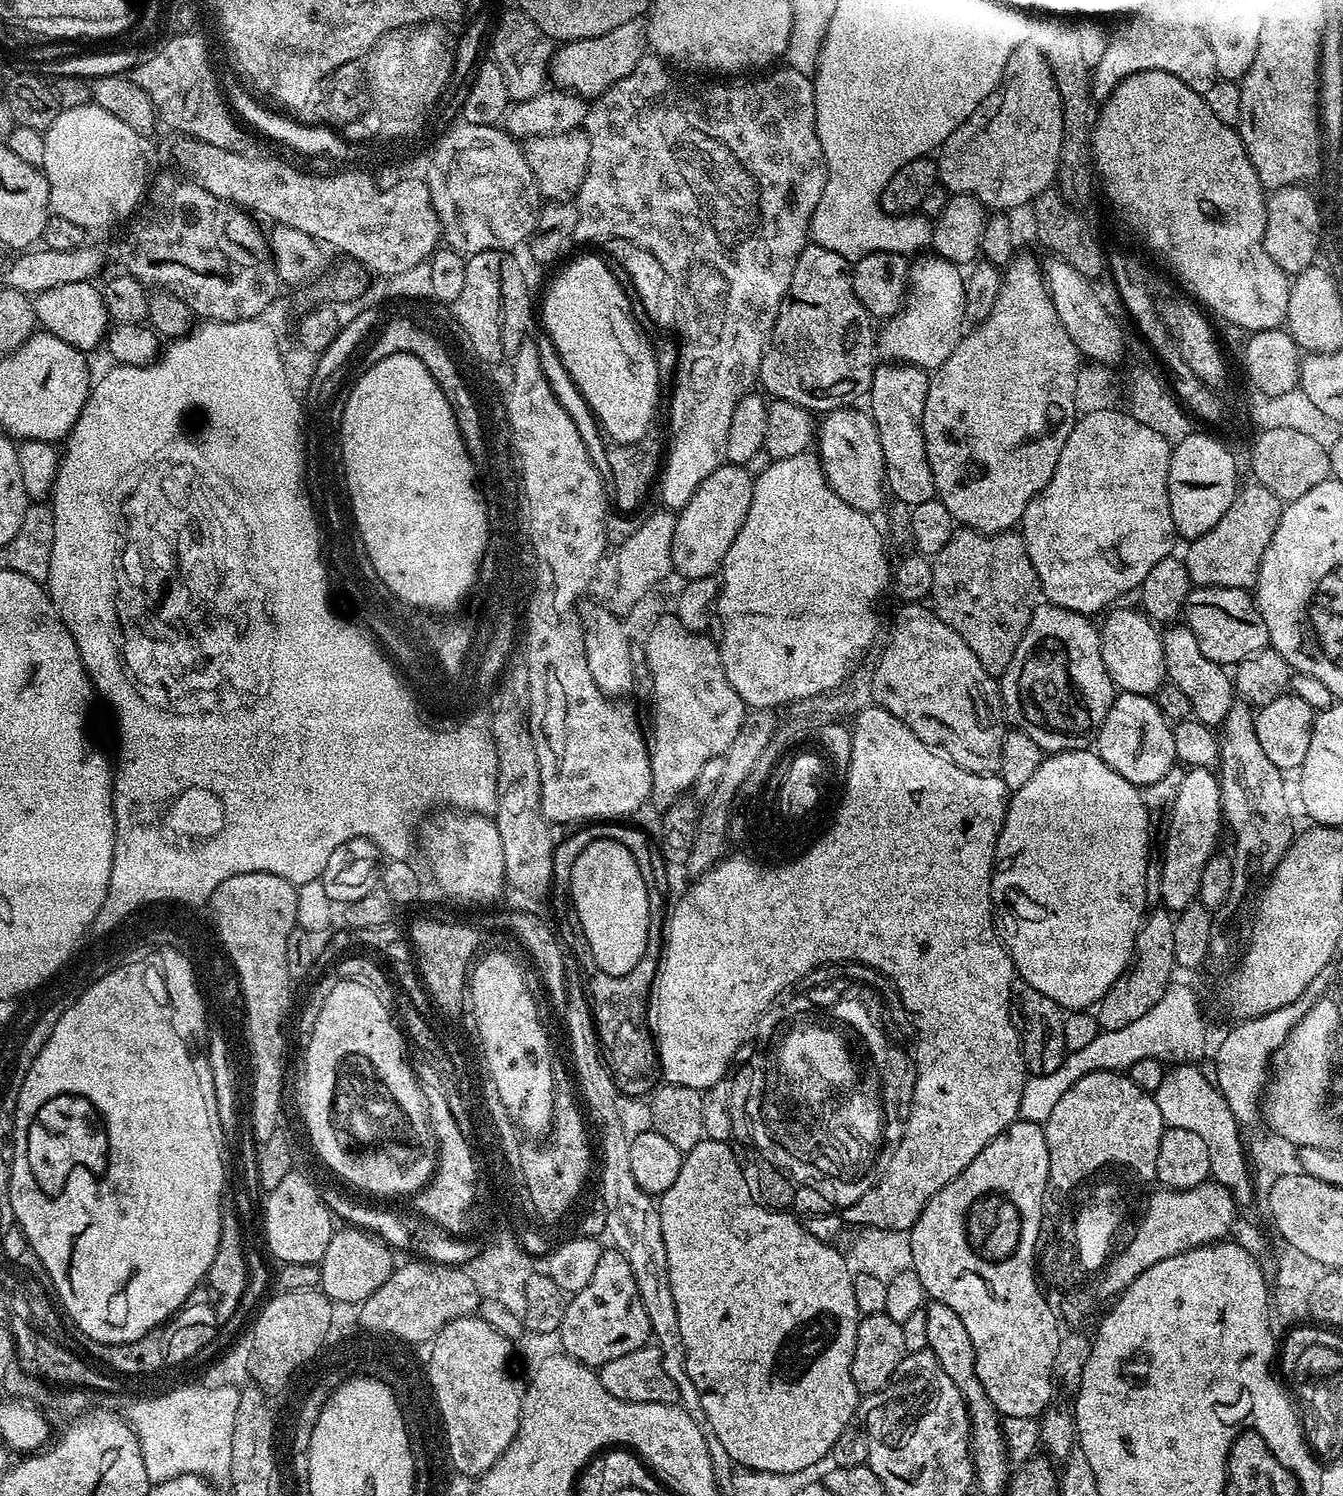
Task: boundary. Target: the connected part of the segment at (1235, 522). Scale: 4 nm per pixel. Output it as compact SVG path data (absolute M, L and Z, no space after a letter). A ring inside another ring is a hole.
M1255 482L1249 484L1249 488L1241 487L1237 491L1234 502L1230 502L1230 510L1218 518L1218 526L1206 530L1206 534L1187 545L1188 553L1183 553L1182 559L1193 585L1255 589L1260 563L1266 554L1266 546L1270 546L1270 540L1274 538L1284 504L1266 490L1266 486Z

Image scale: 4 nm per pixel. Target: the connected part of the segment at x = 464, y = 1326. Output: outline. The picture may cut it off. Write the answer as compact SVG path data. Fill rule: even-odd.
M473 1314L445 1324L430 1341L428 1349L426 1378L439 1392L456 1464L466 1472L487 1468L496 1458L496 1453L510 1446L520 1421L524 1401L522 1388L516 1385L508 1369L508 1359L514 1356L513 1345L498 1334L494 1326Z

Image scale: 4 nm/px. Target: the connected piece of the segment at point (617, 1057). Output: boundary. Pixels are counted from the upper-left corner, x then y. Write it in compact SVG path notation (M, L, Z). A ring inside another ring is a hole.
M596 970L593 973L593 976L587 977L586 980L586 995L592 1005L592 1017L600 1036L600 1047L603 1048L613 1081L624 1096L647 1097L658 1084L658 1078L642 1078L658 1076L650 1074L650 1068L658 1068L658 1057L652 1029L648 1026L648 994L624 1000L622 996L608 992L605 972Z

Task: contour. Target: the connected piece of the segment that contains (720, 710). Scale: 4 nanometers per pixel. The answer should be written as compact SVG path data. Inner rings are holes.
M673 614L657 624L647 649L642 653L643 663L648 663L648 676L652 679L652 736L650 732L650 770L652 771L651 807L665 810L685 795L698 778L698 770L715 756L723 756L730 742L738 734L746 715L744 699L730 686L726 670L722 670L720 645L708 634L692 632Z

